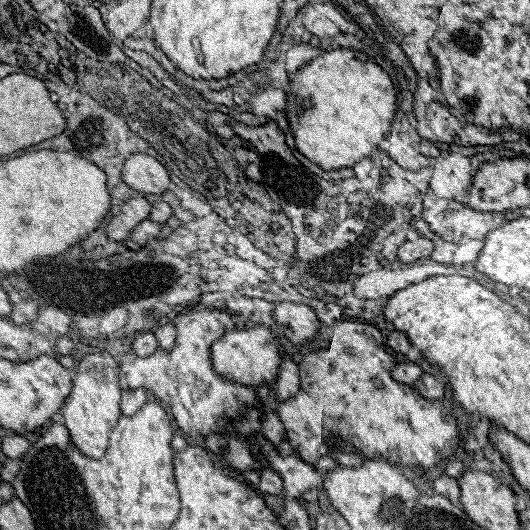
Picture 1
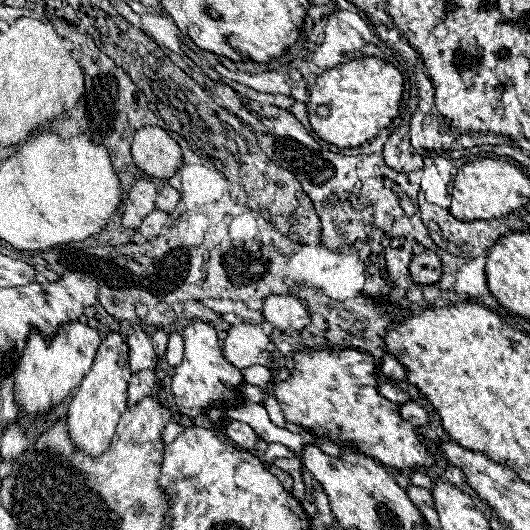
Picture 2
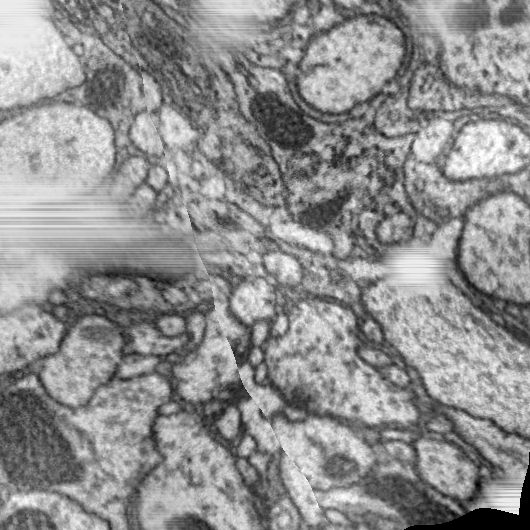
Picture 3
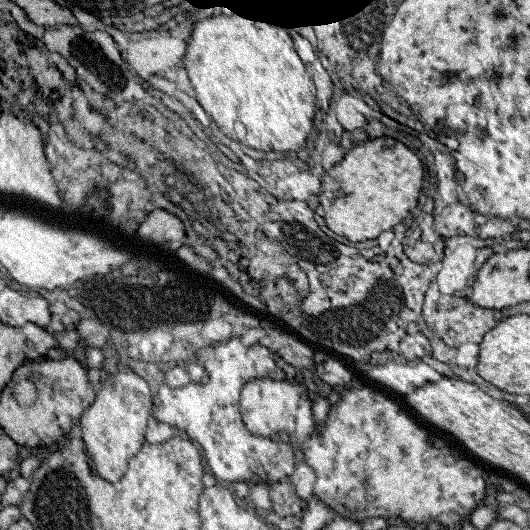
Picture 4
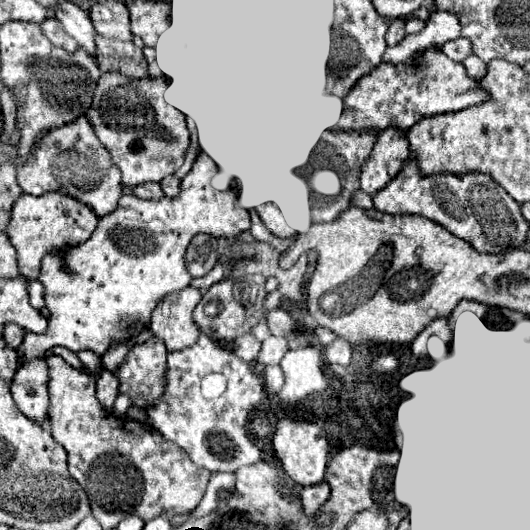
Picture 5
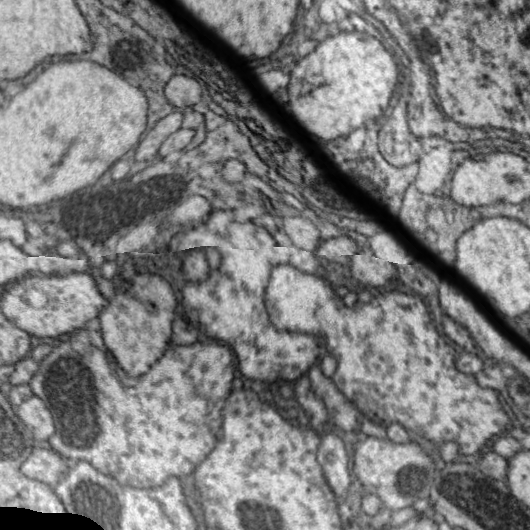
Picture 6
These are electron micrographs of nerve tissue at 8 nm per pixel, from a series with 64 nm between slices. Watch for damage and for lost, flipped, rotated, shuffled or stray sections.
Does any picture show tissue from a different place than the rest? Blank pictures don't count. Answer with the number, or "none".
5

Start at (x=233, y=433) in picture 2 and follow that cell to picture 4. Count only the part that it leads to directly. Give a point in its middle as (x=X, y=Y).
(x=260, y=496)

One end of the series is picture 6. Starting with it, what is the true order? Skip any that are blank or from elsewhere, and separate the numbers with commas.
6, 4, 1, 3, 2

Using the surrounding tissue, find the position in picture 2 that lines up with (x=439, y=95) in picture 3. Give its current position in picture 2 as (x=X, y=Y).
(x=437, y=135)

